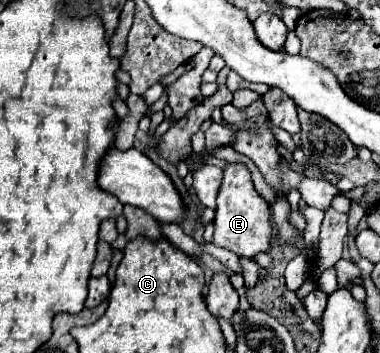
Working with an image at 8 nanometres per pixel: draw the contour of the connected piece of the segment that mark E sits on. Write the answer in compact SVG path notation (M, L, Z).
M227 163L223 169L223 181L217 193L213 243L217 247L235 251L239 257L253 257L255 253L267 251L271 245L271 233L273 233L269 215L271 215L269 203L255 191L251 171L243 163Z

